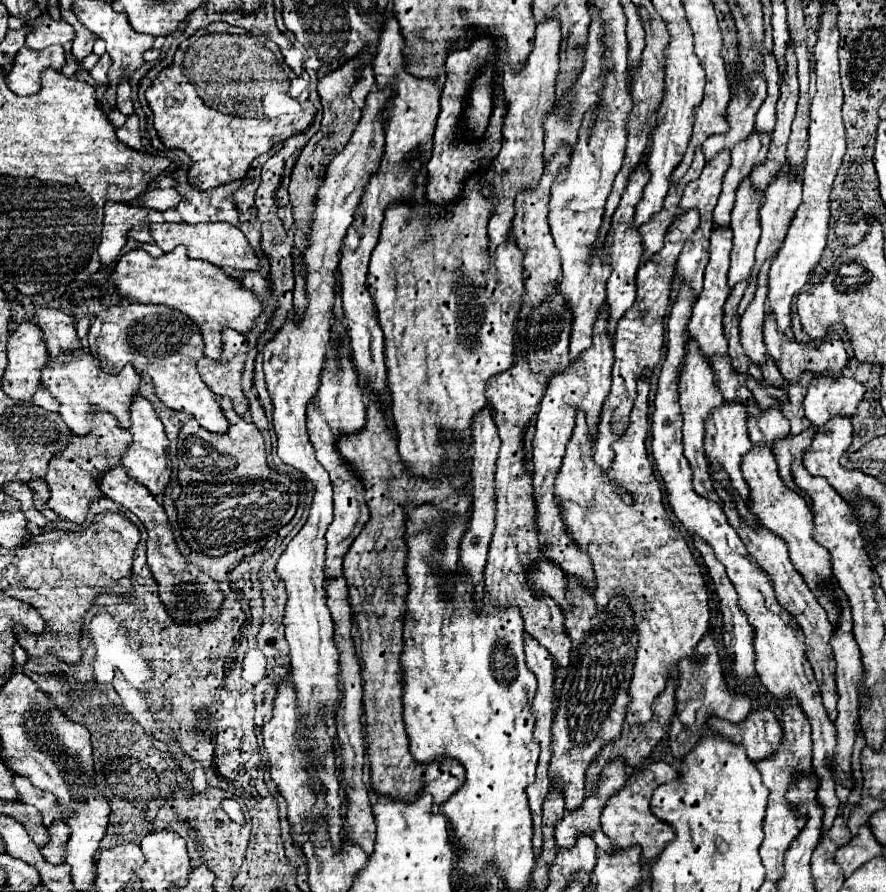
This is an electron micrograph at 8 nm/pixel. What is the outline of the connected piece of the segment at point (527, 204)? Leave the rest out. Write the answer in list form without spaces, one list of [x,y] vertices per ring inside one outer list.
[[[560,147],[550,161],[544,161],[544,173],[538,185],[534,189],[522,189],[522,193],[516,195],[516,217],[512,221],[512,237],[516,239],[518,249],[522,249],[524,253],[524,273],[522,273],[524,289],[526,289],[524,303],[530,305],[530,309],[546,301],[546,297],[554,293],[558,277],[562,275],[558,249],[554,245],[554,239],[550,235],[550,225],[548,225],[548,201],[550,201],[550,189],[554,185],[558,167],[562,163],[568,163],[568,159],[570,159],[570,147]]]

